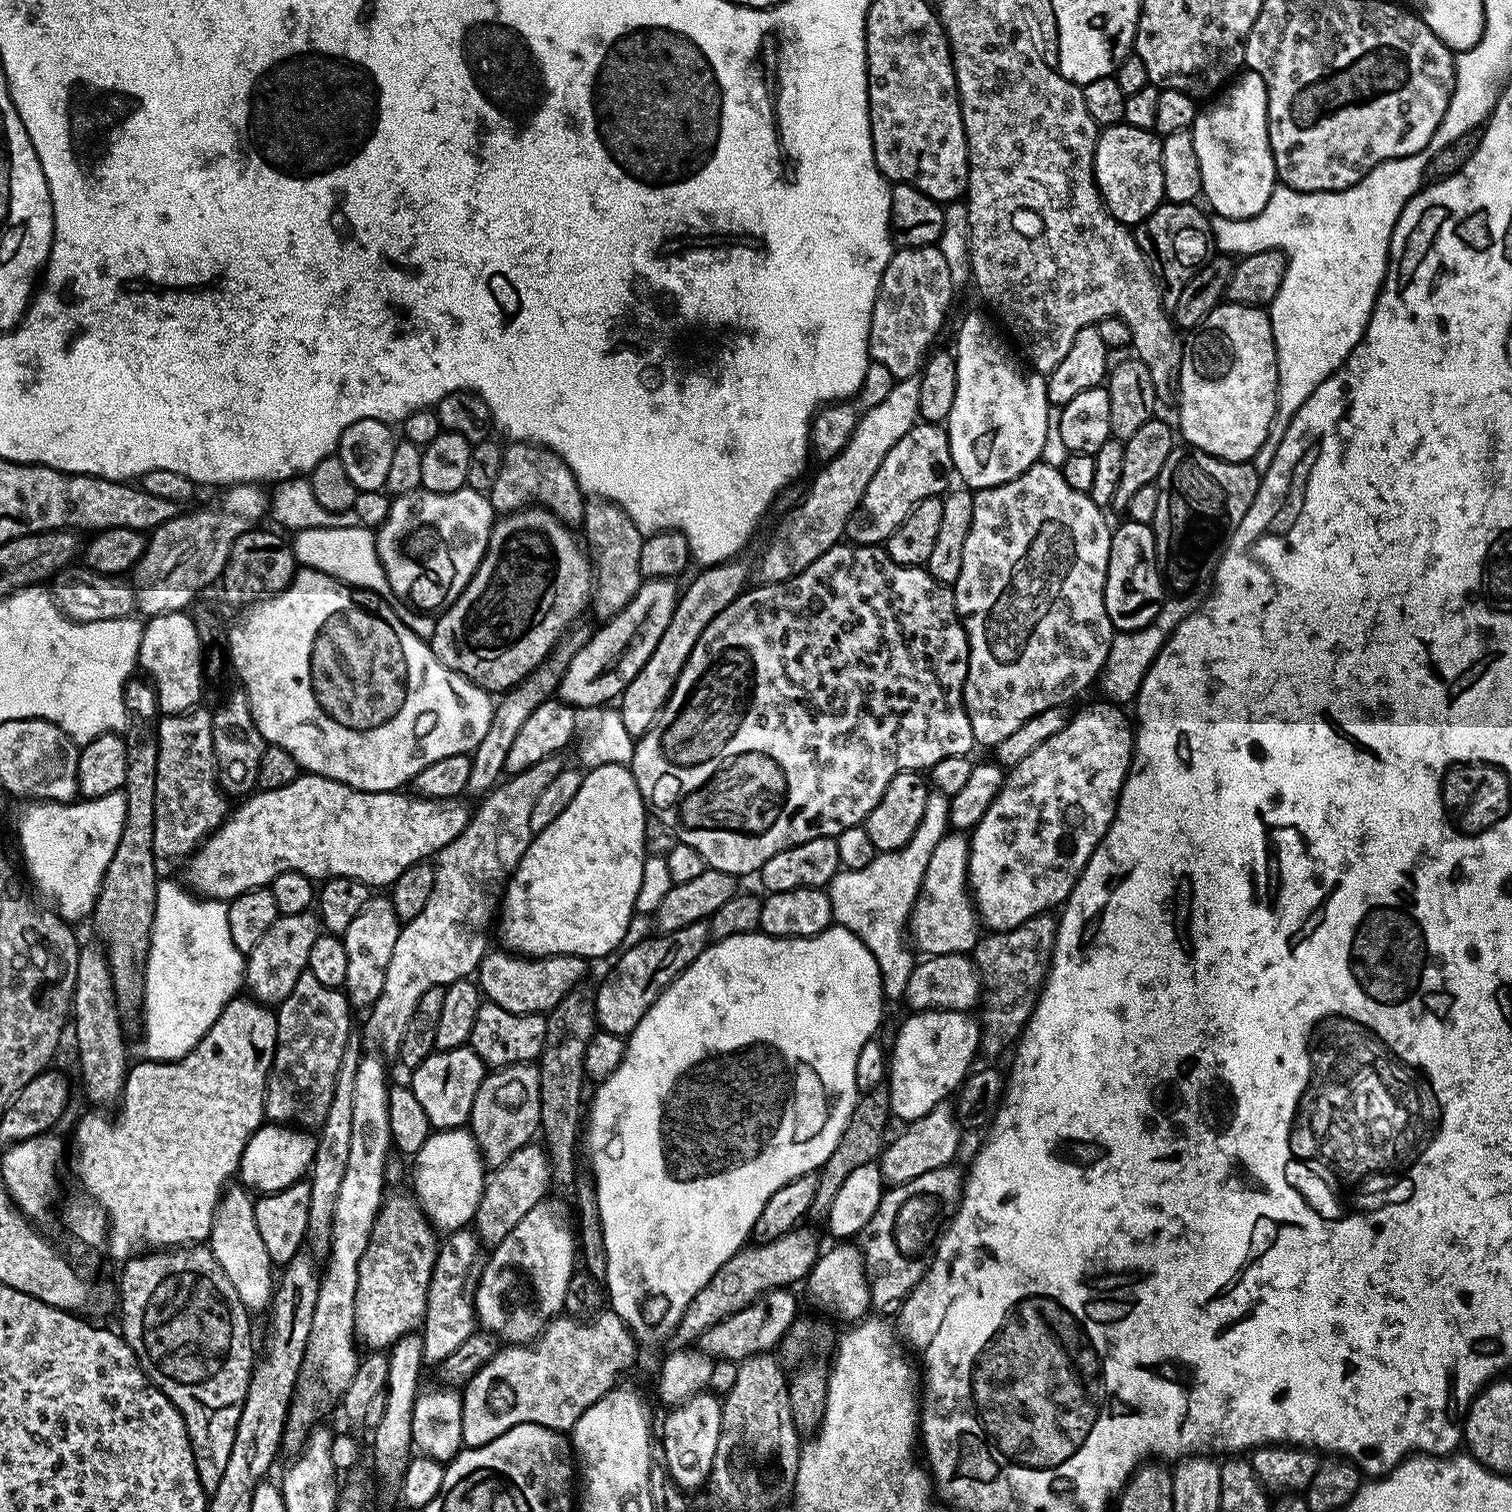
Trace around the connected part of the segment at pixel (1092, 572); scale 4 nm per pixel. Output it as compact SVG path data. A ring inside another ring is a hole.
M1037 462L1031 464L1018 478L1014 478L1005 484L999 484L993 488L979 489L973 495L974 518L970 522L970 534L966 534L966 546L962 546L962 574L958 574L954 585L956 598L956 613L964 624L964 633L968 636L968 677L964 680L964 709L968 712L972 738L977 745L988 744L994 746L1022 722L1042 714L1055 704L1067 705L1071 696L1079 694L1083 688L1088 688L1104 671L1104 663L1107 661L1107 652L1110 650L1114 629L1110 618L1106 614L1106 602L1104 601L1104 583L1106 582L1106 570L1110 558L1110 542L1112 541L1112 528L1104 515L1105 509L1097 506L1087 492L1074 490L1066 482L1063 471L1049 464Z

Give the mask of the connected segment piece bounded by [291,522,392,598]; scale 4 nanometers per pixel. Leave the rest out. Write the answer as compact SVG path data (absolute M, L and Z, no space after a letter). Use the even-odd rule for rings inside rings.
M361 523L345 528L327 529L328 540L320 538L296 538L291 541L292 552L296 556L297 565L325 572L336 580L354 588L364 588L385 598L392 596L392 588L384 573L384 566L376 549L376 533Z

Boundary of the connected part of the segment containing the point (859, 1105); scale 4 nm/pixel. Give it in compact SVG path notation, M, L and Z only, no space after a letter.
M880 1082L880 1084L872 1087L865 1096L863 1093L857 1099L850 1122L847 1123L846 1130L843 1131L838 1146L834 1148L830 1158L826 1160L817 1173L819 1178L818 1189L817 1193L814 1194L814 1200L811 1202L810 1210L808 1211L810 1220L825 1221L828 1217L830 1205L834 1202L834 1197L838 1194L839 1187L842 1186L843 1182L846 1182L847 1175L862 1165L873 1163L879 1157L884 1148L882 1143L883 1130L890 1116L891 1108L889 1106L887 1083Z

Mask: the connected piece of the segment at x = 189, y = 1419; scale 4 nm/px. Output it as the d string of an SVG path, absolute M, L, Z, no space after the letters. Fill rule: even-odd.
M203 1243L167 1250L148 1250L123 1261L120 1272L120 1324L124 1340L134 1350L140 1367L152 1384L179 1410L192 1443L194 1462L205 1493L218 1490L230 1450L234 1450L234 1434L252 1377L252 1324L238 1290L234 1290L226 1270L214 1258L212 1249Z

